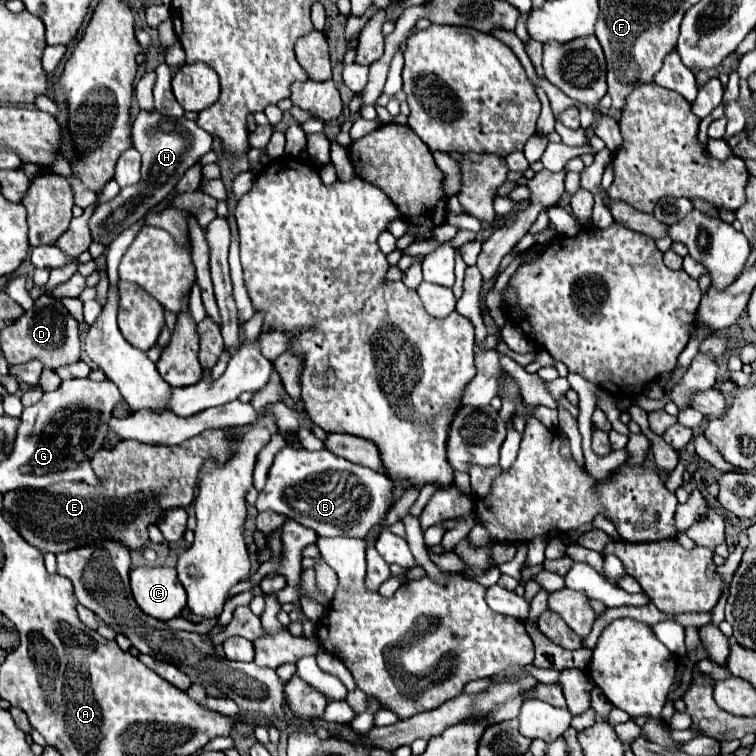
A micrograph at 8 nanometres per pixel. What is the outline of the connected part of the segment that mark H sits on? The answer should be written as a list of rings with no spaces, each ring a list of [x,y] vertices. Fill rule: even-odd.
[[[140,112],[132,122],[132,140],[134,148],[142,154],[142,178],[134,186],[126,186],[120,194],[98,206],[90,218],[92,238],[104,242],[106,246],[128,226],[146,216],[154,206],[158,206],[168,194],[174,192],[174,186],[184,176],[184,172],[194,166],[206,152],[212,150],[212,136],[202,130],[196,122],[186,118],[168,118],[158,112]],[[178,128],[184,132],[180,134]]]

